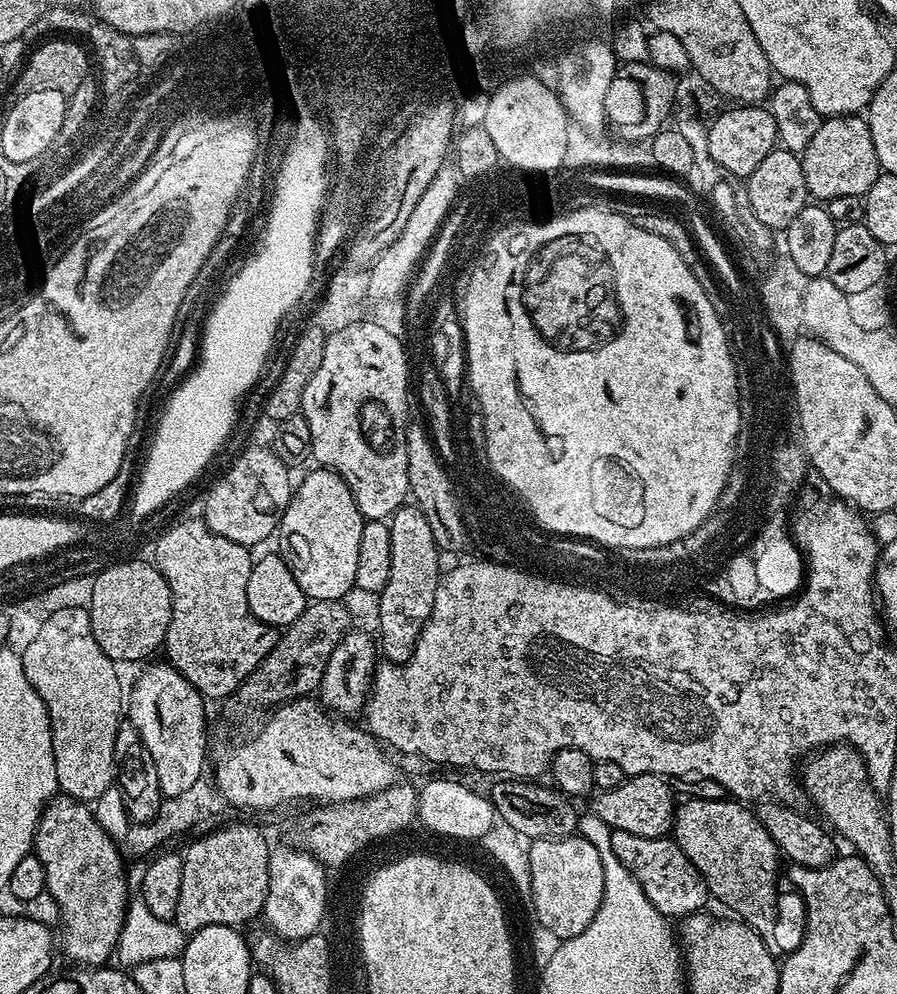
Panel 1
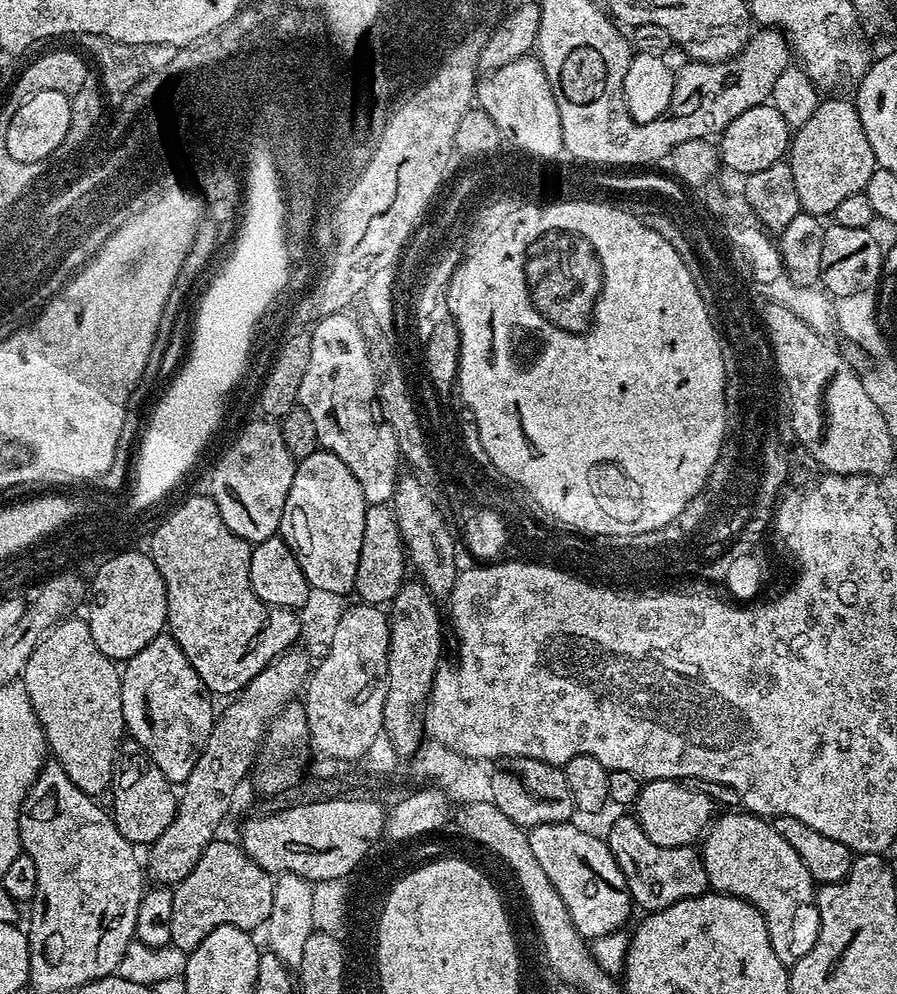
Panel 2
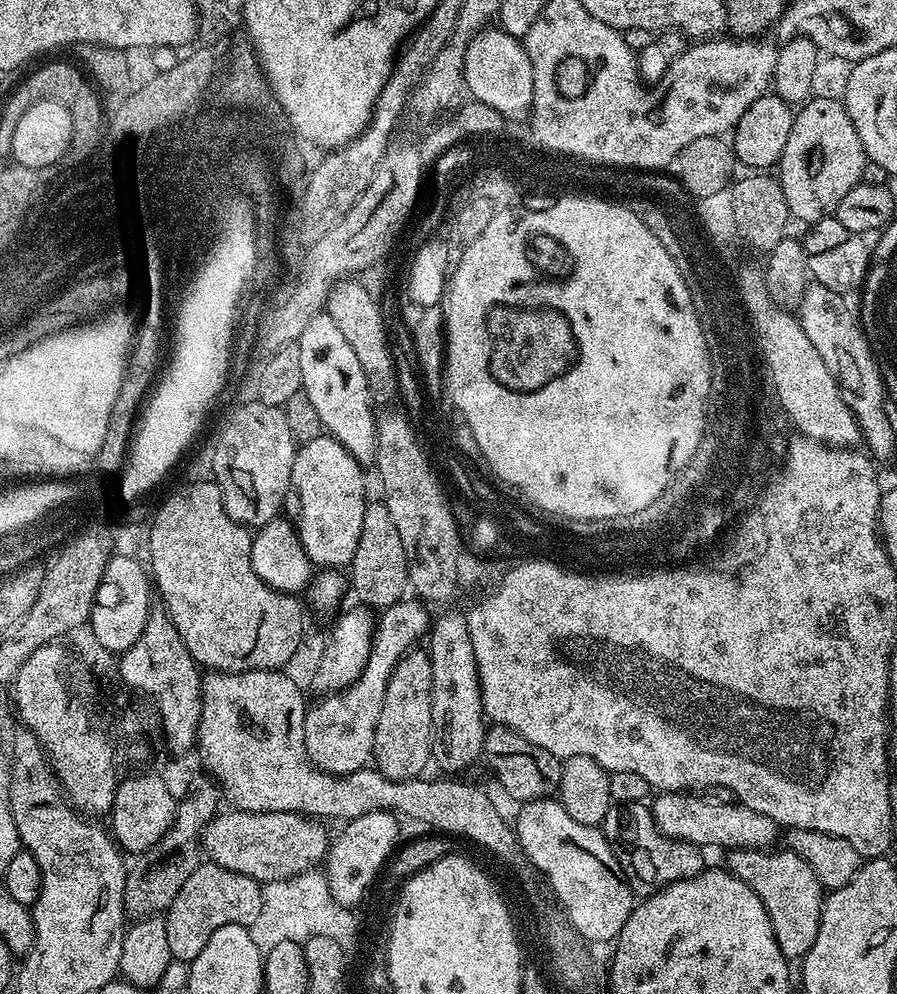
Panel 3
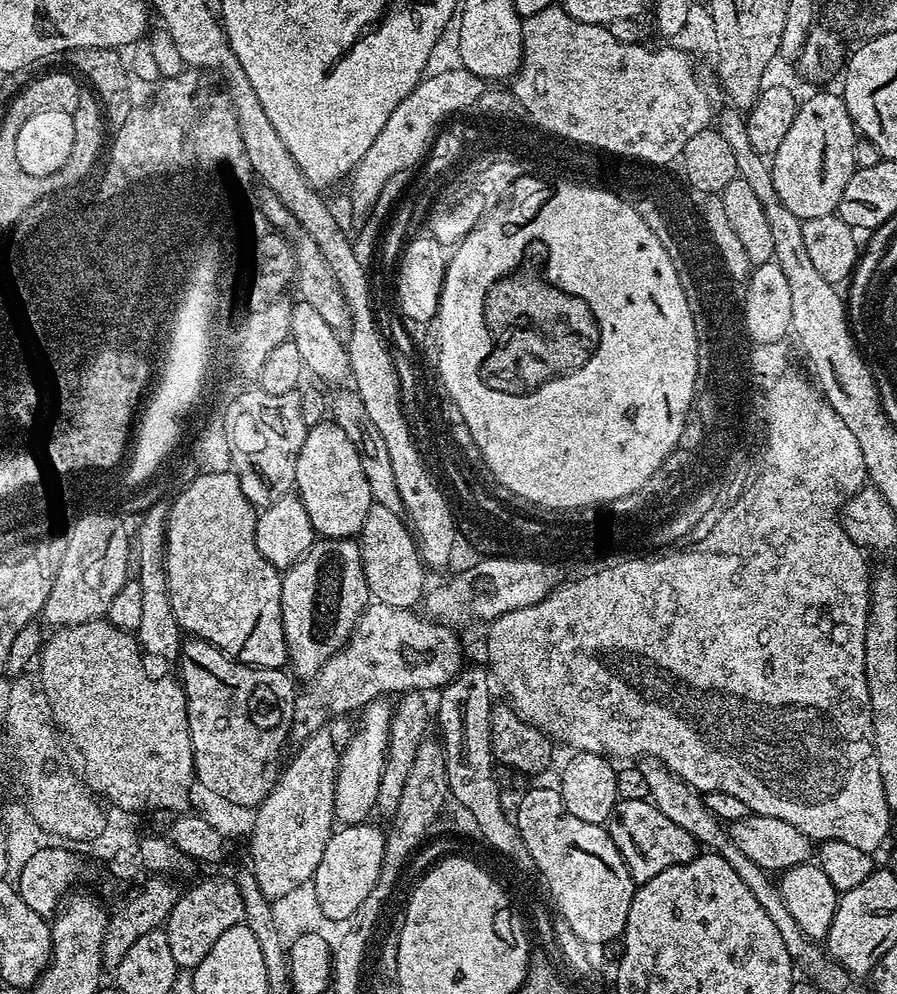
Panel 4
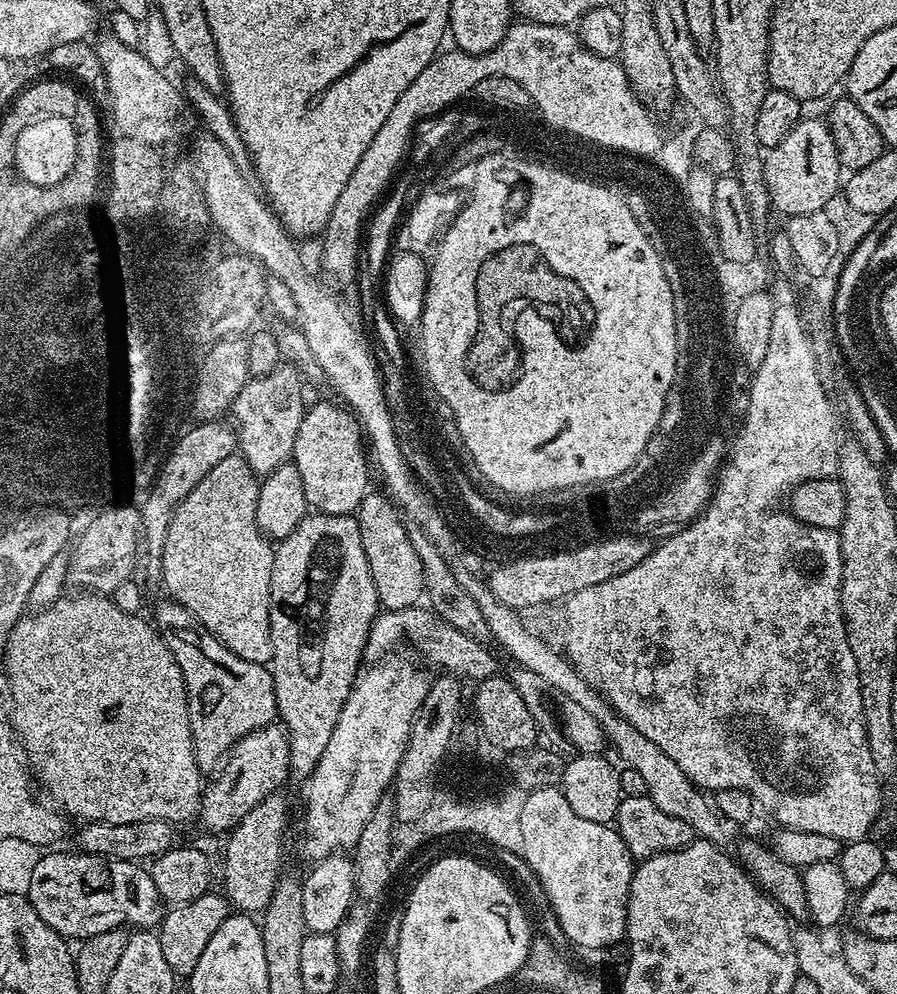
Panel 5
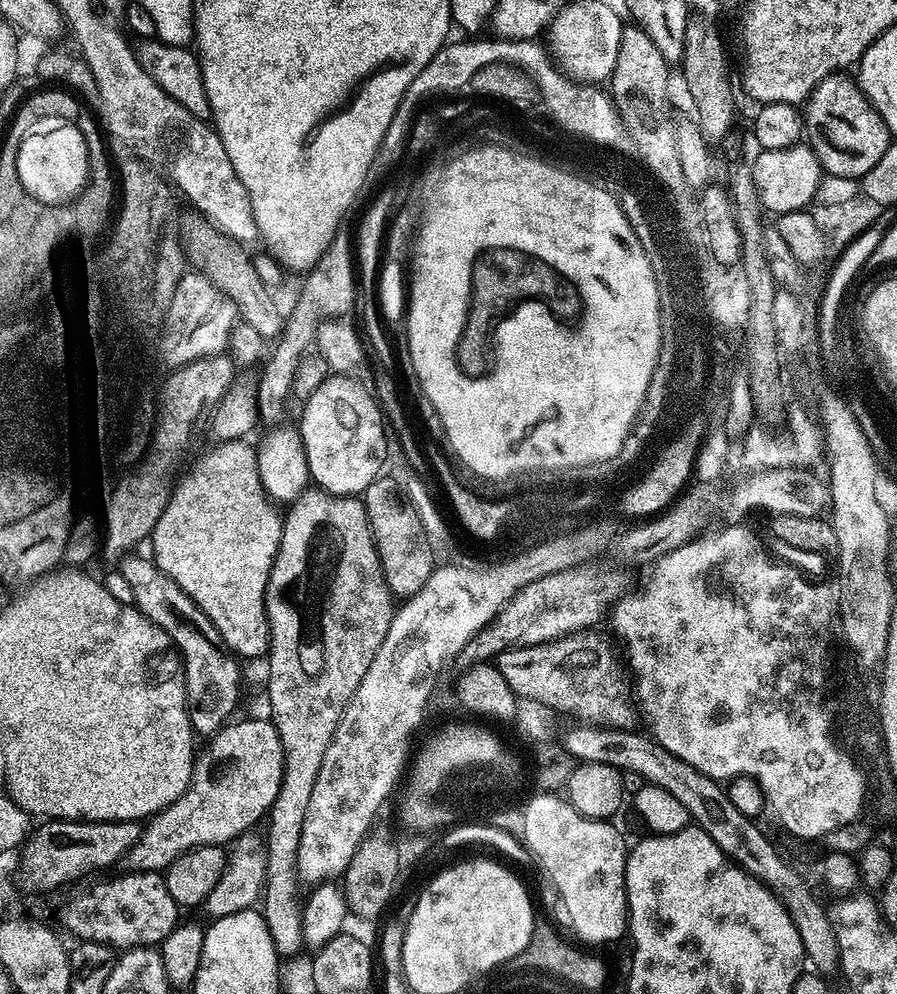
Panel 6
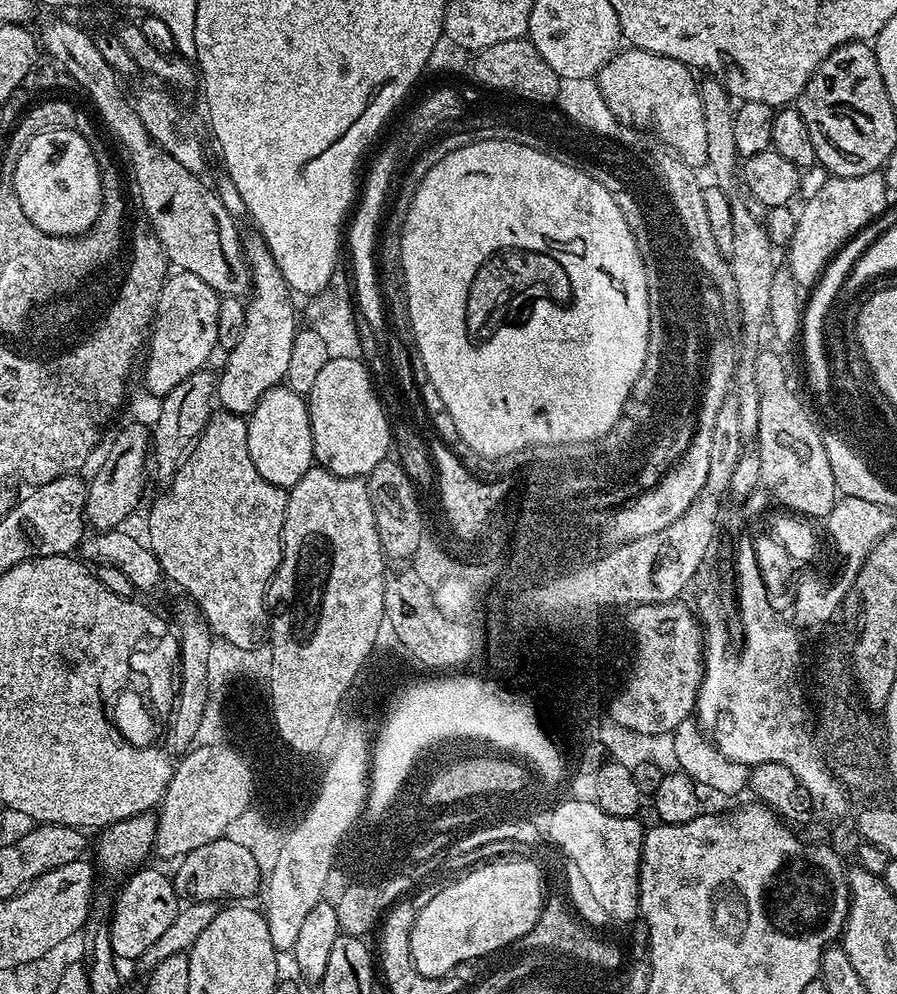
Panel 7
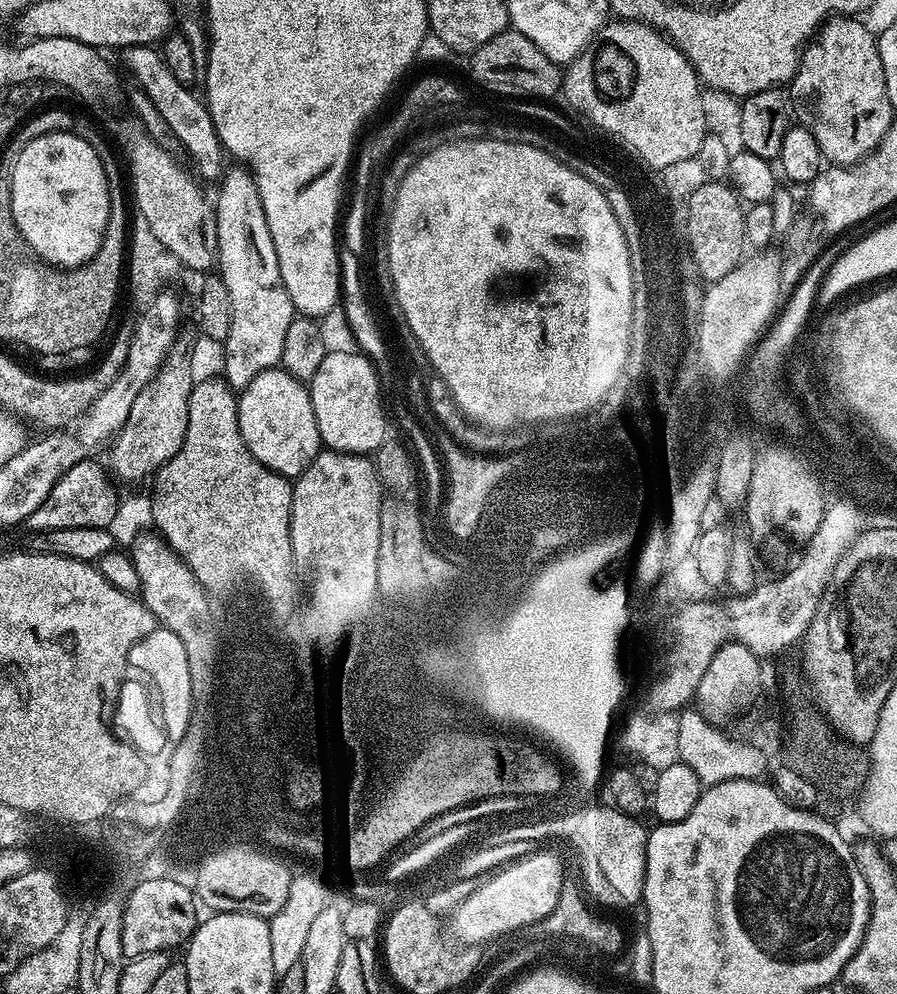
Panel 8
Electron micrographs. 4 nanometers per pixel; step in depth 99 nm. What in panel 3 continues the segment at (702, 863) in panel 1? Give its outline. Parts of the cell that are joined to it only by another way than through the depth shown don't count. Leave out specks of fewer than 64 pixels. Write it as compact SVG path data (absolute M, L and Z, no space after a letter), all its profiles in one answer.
M734 848L727 853L727 871L733 872L762 902L772 923L778 950L790 962L803 961L805 954L818 938L818 926L822 918L825 888L818 882L814 870L798 858L798 854L787 850L761 850L758 848Z

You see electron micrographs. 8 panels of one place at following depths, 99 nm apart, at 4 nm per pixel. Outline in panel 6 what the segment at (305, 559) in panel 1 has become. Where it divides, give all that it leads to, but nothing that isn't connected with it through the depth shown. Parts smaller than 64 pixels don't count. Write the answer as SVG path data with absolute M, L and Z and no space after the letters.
M330 374L310 398L303 401L300 412L300 437L306 450L306 462L311 483L315 487L324 489L325 492L335 496L359 497L381 475L386 458L389 437L384 437L386 432L386 417L381 411L377 398L369 389L359 384L360 380L355 375Z

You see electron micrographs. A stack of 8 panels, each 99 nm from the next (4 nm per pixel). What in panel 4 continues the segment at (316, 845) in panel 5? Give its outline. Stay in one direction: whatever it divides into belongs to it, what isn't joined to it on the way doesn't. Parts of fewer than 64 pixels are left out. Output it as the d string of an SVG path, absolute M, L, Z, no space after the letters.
M387 699L370 701L359 713L360 725L356 733L343 745L340 765L336 770L334 786L333 813L341 825L358 824L369 819L368 811L376 808L378 782L384 769L386 751L386 729L388 717L392 714L392 704Z

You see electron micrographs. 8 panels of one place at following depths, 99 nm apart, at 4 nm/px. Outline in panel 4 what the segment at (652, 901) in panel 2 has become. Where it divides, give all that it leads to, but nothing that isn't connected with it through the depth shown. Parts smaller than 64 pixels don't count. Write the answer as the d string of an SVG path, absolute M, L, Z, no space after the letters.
M617 799L606 827L614 846L618 846L618 854L622 854L637 885L650 882L654 874L662 874L662 870L670 870L670 866L682 866L690 862L698 854L694 834L670 822L670 818L666 818L666 814L662 814L662 810L658 810L651 799Z

